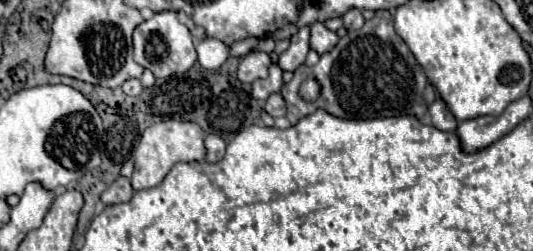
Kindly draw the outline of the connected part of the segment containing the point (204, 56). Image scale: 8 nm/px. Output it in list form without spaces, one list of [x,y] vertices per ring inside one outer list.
[[[205,39],[197,43],[197,55],[203,69],[219,69],[229,57],[229,47],[217,39]]]

